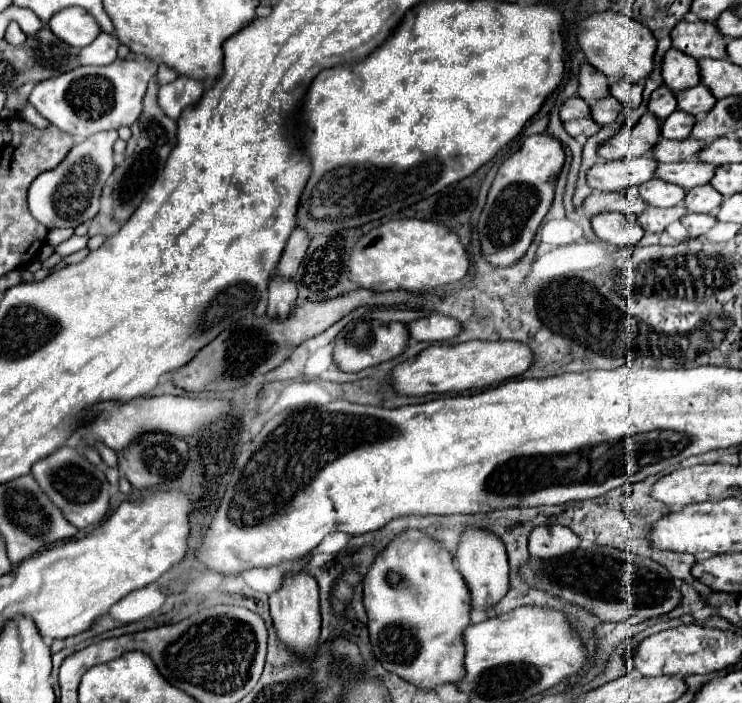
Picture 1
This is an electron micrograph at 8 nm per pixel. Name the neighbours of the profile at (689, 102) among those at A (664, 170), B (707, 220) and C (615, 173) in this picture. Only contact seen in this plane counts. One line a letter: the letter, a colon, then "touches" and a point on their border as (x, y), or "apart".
A: apart
B: apart
C: apart

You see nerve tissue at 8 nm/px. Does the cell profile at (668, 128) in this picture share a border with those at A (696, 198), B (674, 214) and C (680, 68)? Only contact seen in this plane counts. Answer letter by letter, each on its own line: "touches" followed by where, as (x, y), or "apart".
A: apart
B: apart
C: apart

